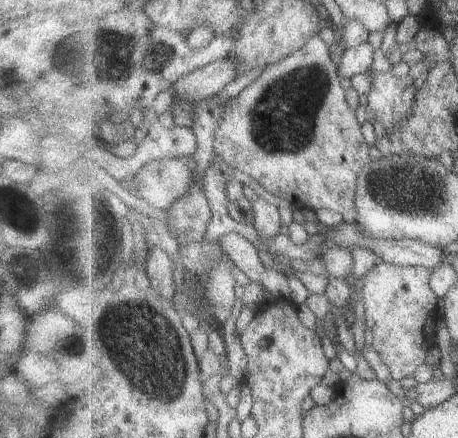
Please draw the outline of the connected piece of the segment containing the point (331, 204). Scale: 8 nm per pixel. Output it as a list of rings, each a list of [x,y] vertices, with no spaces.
[[[315,35],[307,44],[287,58],[281,59],[278,63],[267,67],[238,97],[232,98],[225,107],[222,121],[215,131],[214,151],[229,166],[235,167],[246,180],[256,180],[265,190],[281,196],[281,198],[292,203],[295,208],[307,207],[315,210],[333,210],[343,215],[347,210],[356,206],[356,190],[358,189],[358,178],[362,170],[370,164],[371,154],[369,154],[369,144],[363,138],[361,124],[355,117],[355,110],[347,104],[347,92],[341,86],[341,76],[338,66],[335,66],[331,54],[329,54],[329,44],[323,41],[319,35]]]

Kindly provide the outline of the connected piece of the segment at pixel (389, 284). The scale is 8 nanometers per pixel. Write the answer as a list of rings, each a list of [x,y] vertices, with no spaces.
[[[377,261],[360,278],[361,300],[366,326],[373,332],[371,348],[386,365],[391,378],[401,381],[426,362],[435,344],[435,322],[438,321],[437,295],[430,285],[433,269],[423,265],[398,265]]]

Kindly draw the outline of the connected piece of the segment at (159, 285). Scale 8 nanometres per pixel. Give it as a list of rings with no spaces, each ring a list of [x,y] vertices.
[[[153,248],[149,254],[149,264],[147,264],[148,275],[152,286],[155,287],[161,295],[171,300],[177,292],[175,280],[173,280],[173,260],[165,250]]]

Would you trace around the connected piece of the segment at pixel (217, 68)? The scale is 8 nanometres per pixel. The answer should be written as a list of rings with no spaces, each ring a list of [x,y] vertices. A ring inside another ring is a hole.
[[[221,59],[210,62],[197,70],[184,74],[173,89],[179,101],[204,101],[221,91],[237,77],[238,68],[234,59]]]

